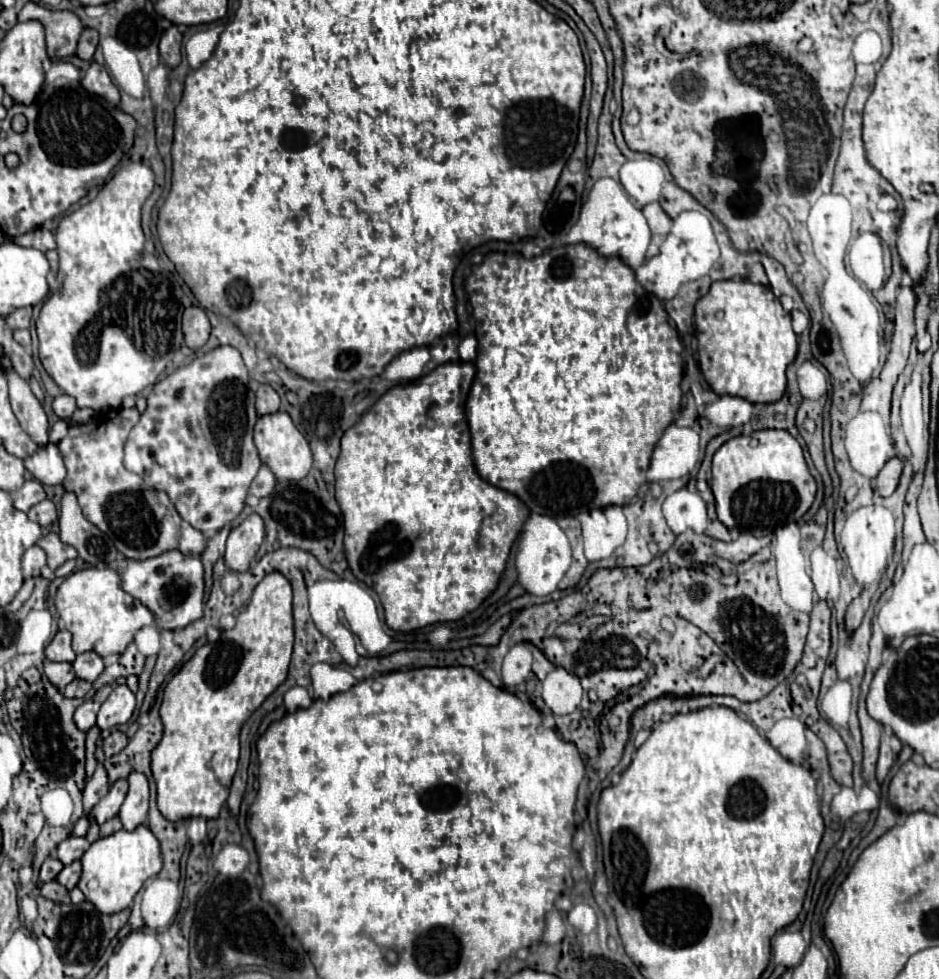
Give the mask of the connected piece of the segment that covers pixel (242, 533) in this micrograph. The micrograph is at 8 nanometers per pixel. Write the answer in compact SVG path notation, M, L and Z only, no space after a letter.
M251 513L239 527L231 529L225 551L225 565L237 573L245 573L265 539L265 525L257 513Z

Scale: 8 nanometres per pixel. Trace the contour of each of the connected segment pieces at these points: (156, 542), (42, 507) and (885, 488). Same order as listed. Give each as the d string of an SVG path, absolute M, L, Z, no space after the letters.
M135 407L99 413L91 423L71 425L67 437L59 443L59 451L67 467L63 487L77 495L83 515L107 533L127 559L149 559L177 549L181 517L163 491L145 487L143 479L123 465L125 439L137 419L139 411Z
M45 499L45 501L37 503L35 507L31 507L31 509L27 511L27 515L29 515L31 521L39 523L41 527L47 527L47 525L51 525L51 523L57 519L57 507L53 505L53 501Z
M893 457L893 459L889 459L889 461L885 463L885 467L879 471L879 475L877 475L877 479L875 479L879 495L889 497L889 495L897 489L899 477L901 477L901 469L903 469L903 461L897 459L897 457Z

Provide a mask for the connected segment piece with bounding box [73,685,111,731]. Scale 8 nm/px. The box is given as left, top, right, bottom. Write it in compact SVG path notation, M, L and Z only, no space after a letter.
M105 685L103 689L99 689L93 695L93 699L89 703L83 703L83 705L77 707L73 721L75 721L79 731L89 731L95 725L95 715L99 711L99 707L103 705L103 701L109 697L109 691L111 691L111 685Z

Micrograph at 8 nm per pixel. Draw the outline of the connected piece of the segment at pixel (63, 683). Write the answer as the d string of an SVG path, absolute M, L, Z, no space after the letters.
M45 661L45 675L47 679L59 689L63 691L67 687L67 683L71 683L75 679L75 671L71 663L55 663L55 661Z

